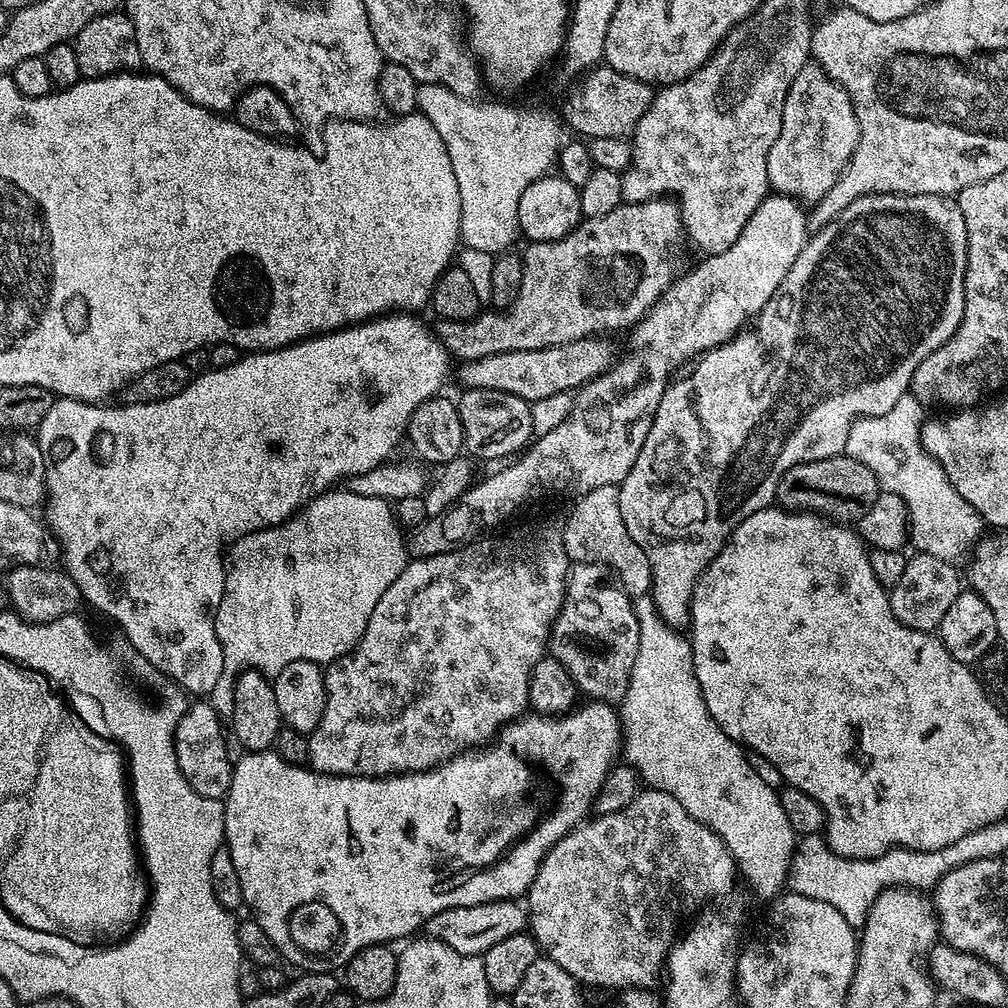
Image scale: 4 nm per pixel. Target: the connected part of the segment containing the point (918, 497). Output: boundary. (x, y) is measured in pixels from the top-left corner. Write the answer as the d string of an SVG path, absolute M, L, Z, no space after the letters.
M905 394L901 400L894 402L892 409L886 410L886 414L863 416L861 420L856 420L850 426L850 434L846 438L843 455L865 464L870 471L876 473L883 491L897 495L905 503L905 510L908 512L910 544L911 546L913 544L916 552L934 554L943 560L955 561L956 556L962 555L968 547L971 549L985 535L983 532L986 531L986 525L978 514L978 510L974 510L970 502L960 497L956 487L949 482L948 475L942 470L940 463L924 451L924 445L920 443L920 425L925 415L923 412L926 412L925 405L921 404L915 396Z

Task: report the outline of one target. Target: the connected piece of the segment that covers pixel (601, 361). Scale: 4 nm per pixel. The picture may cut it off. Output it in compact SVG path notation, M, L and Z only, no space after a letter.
M603 339L575 340L569 344L550 346L542 350L516 350L463 361L459 365L459 387L464 390L502 390L529 402L546 398L549 394L575 393L591 380L597 380L614 363L611 346L603 344L600 340Z

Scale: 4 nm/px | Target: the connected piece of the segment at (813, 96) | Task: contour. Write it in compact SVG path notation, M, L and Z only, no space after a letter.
M805 64L802 70L798 70L798 78L790 82L786 106L782 106L782 130L778 130L778 138L774 138L774 146L770 146L770 158L766 158L766 174L771 191L790 196L805 205L815 206L838 182L858 146L859 137L858 118L854 114L854 106L846 90L842 90L840 84L833 82L819 64Z

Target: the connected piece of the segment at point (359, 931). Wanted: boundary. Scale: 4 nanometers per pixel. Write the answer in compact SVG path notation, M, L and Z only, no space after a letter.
M602 700L584 703L588 704L581 703L563 716L525 714L519 720L505 725L491 741L490 747L466 751L427 772L405 772L395 776L327 776L325 772L313 772L311 767L286 762L275 750L248 752L233 767L228 794L222 801L224 844L230 850L230 858L234 858L234 870L238 870L238 882L242 882L247 911L253 912L249 913L256 924L266 930L266 938L274 942L285 961L301 964L304 972L335 973L336 968L343 969L350 958L354 958L354 954L358 954L366 946L396 942L392 940L403 941L413 935L411 932L415 928L419 929L430 917L442 910L523 897L534 882L544 856L589 815L588 807L589 810L593 807L604 787L604 780L622 752L626 732L622 727L621 713L617 709L615 712L611 703Z

